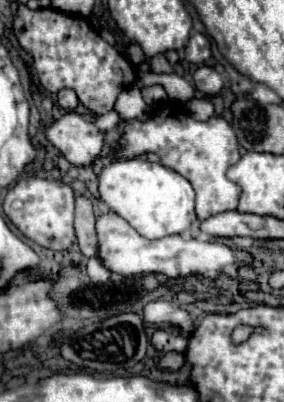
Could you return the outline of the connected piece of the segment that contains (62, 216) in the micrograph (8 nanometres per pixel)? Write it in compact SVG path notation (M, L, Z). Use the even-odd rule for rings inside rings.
M24 178L18 180L6 194L4 200L4 214L8 220L32 242L38 246L46 246L50 250L68 250L74 240L74 194L70 186L60 184L56 180L44 180L44 178ZM58 190L58 196L56 196ZM20 200L22 206L14 208L12 204Z

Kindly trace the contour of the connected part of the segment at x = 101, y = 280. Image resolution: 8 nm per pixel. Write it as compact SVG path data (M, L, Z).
M90 258L86 266L86 274L94 284L110 284L110 270L100 264L98 258Z

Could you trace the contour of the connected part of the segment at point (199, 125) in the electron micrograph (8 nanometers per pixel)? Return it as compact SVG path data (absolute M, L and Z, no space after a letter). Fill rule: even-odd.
M168 102L152 110L146 120L128 120L118 140L118 160L130 160L148 152L154 152L160 158L160 164L180 172L192 184L196 192L198 220L236 210L240 188L226 178L226 170L240 160L240 146L232 126L222 116L212 116L200 122L184 112L180 104Z

